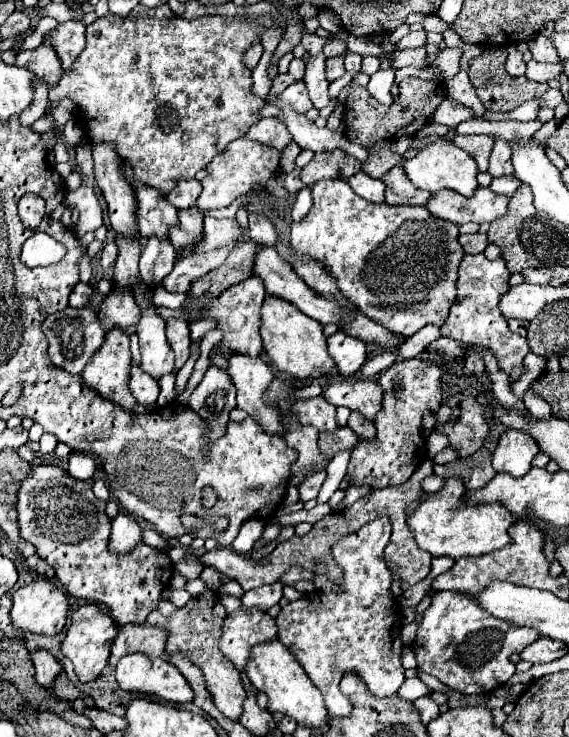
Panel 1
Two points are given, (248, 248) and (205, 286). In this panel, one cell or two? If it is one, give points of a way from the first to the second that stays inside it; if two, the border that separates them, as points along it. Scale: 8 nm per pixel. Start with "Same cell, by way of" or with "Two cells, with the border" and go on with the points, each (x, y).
Same cell, by way of (213, 275)

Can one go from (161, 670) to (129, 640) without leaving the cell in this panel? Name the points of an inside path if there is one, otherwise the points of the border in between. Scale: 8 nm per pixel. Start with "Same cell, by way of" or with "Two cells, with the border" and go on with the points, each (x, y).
Two cells, with the border (112, 671), (118, 665), (118, 662), (128, 654), (142, 653), (151, 659), (164, 656)

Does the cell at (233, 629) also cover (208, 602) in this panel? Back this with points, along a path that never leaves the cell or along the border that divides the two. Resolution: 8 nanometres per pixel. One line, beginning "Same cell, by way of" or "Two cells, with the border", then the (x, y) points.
Two cells, with the border (227, 613), (224, 625), (222, 626), (220, 650), (222, 650), (224, 656), (228, 657), (228, 660), (234, 663), (234, 666), (240, 672)

